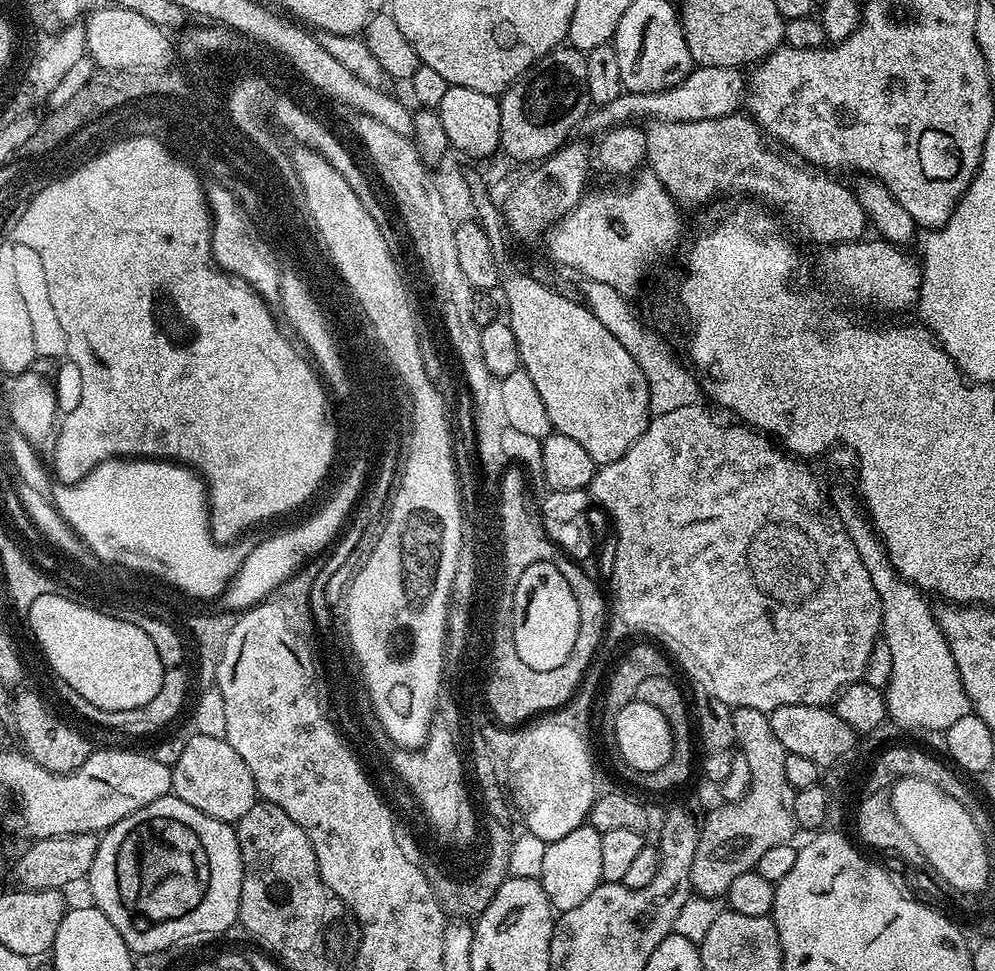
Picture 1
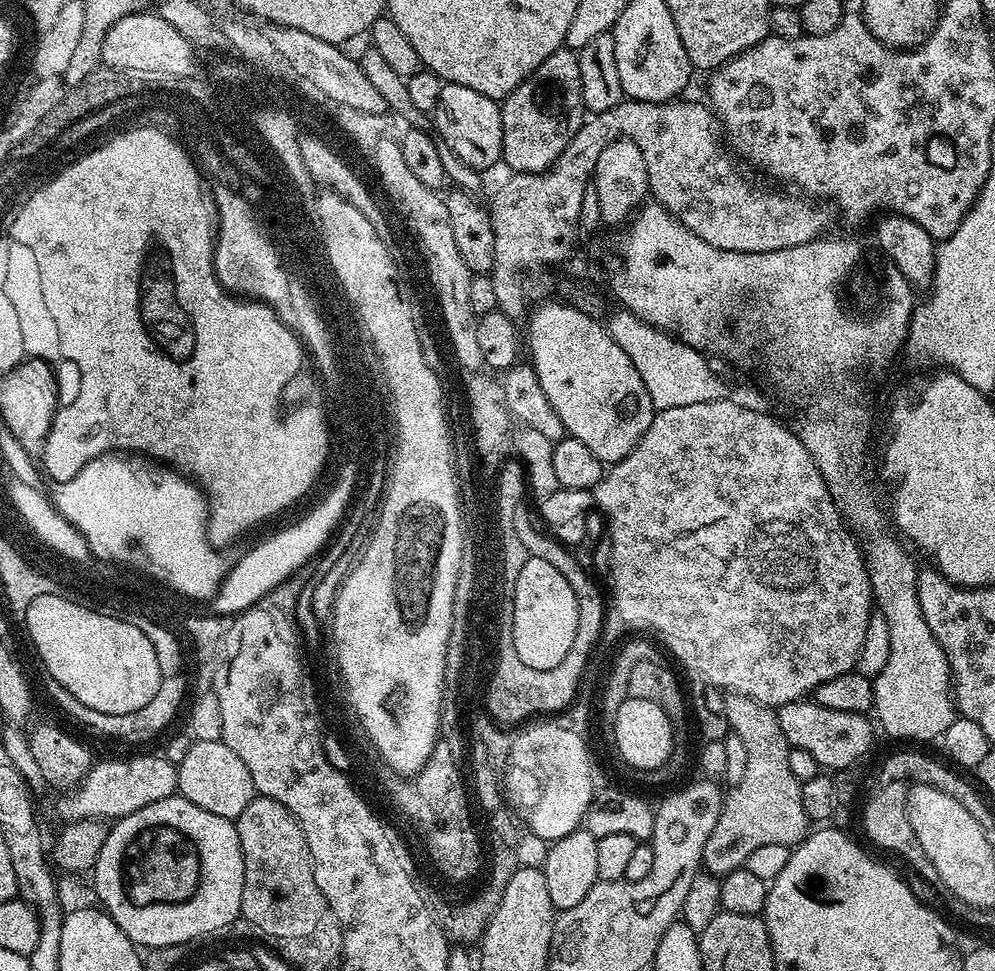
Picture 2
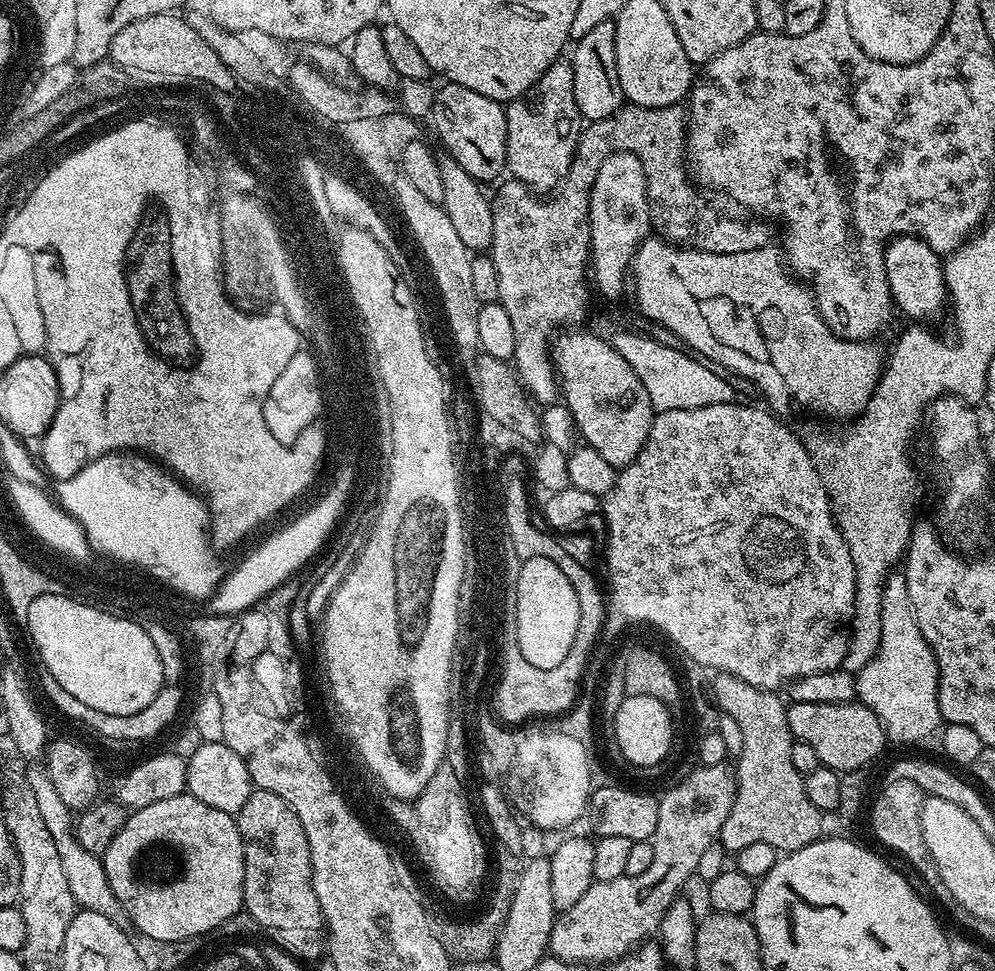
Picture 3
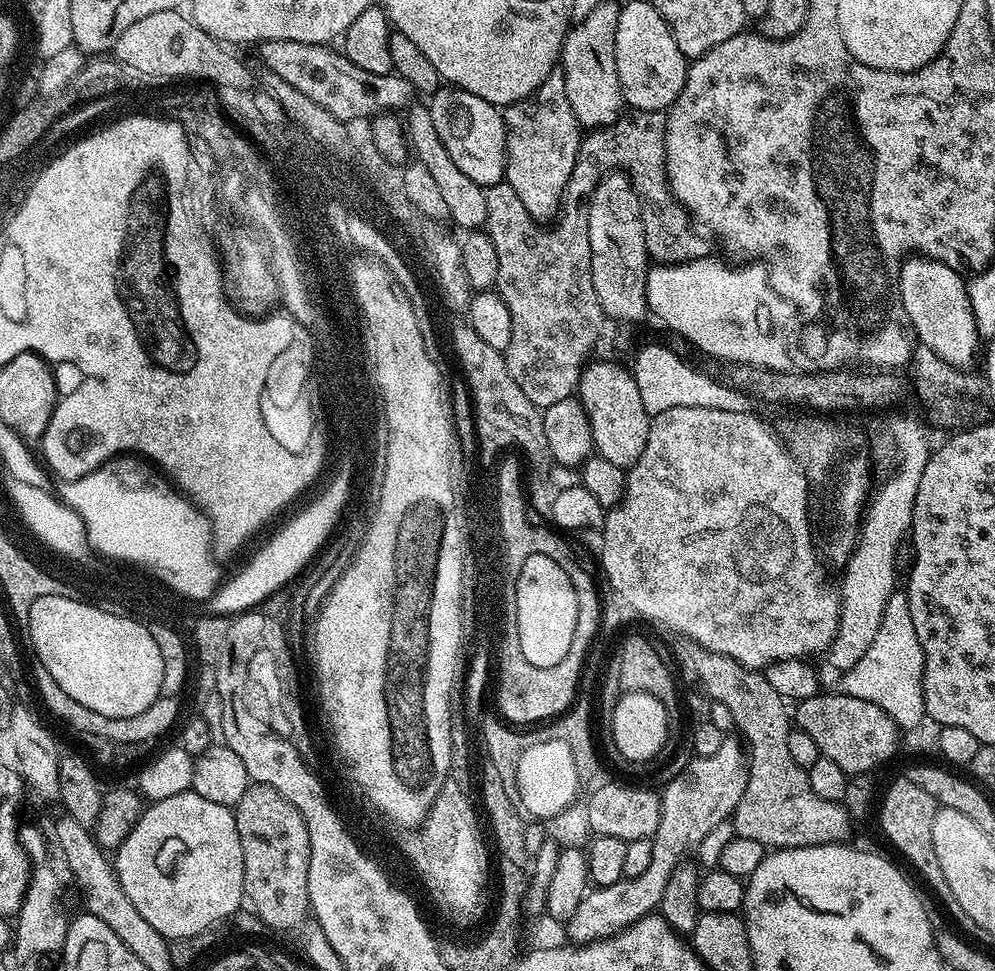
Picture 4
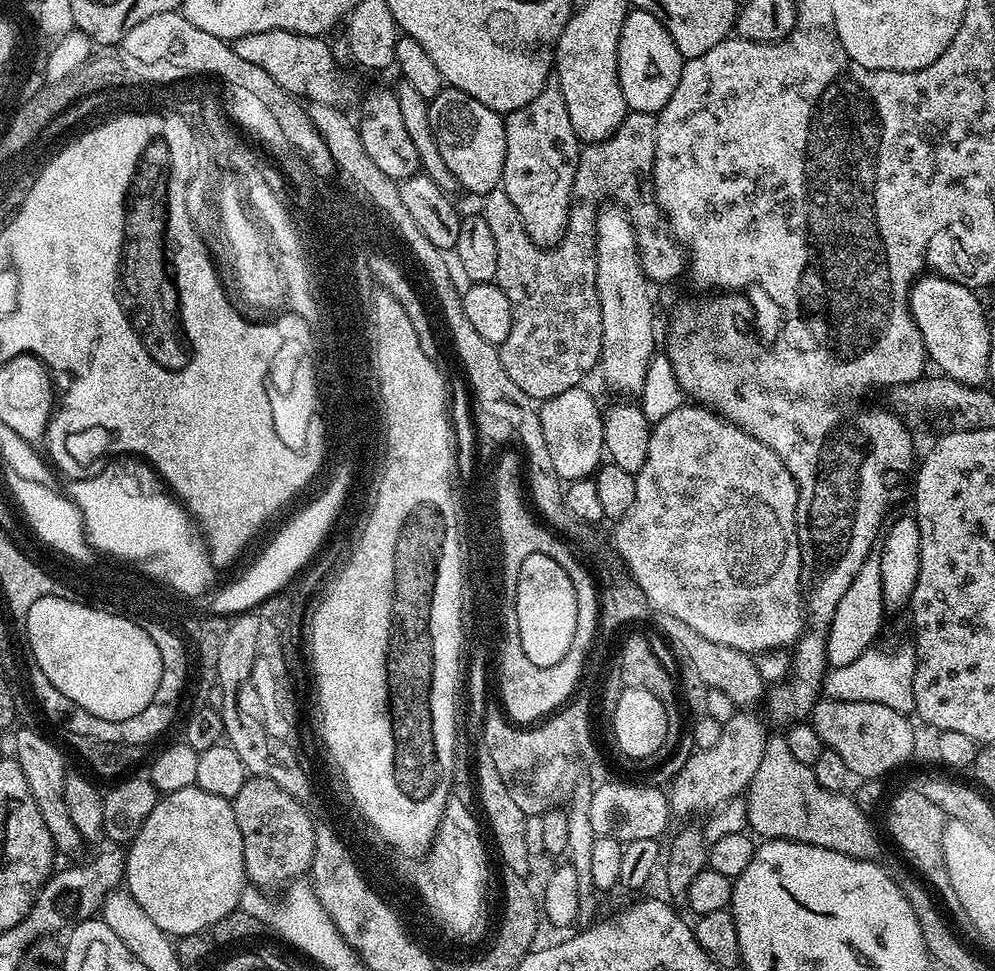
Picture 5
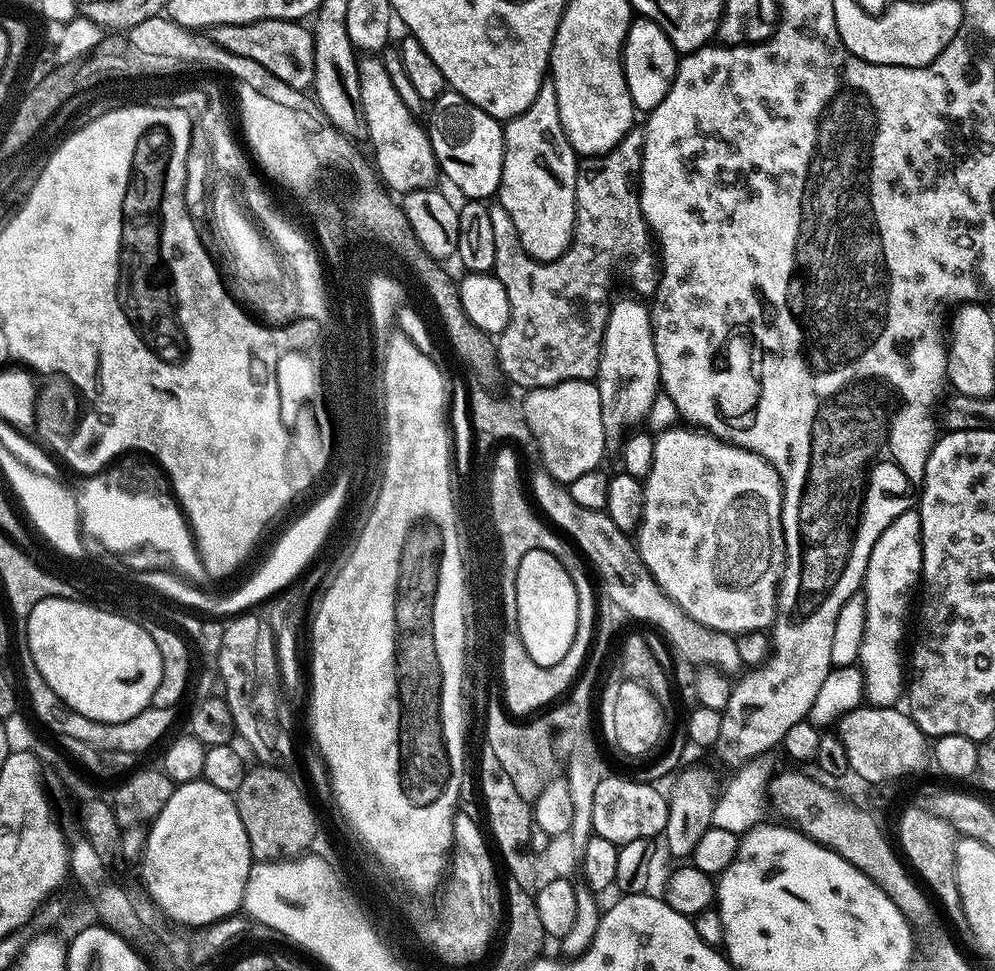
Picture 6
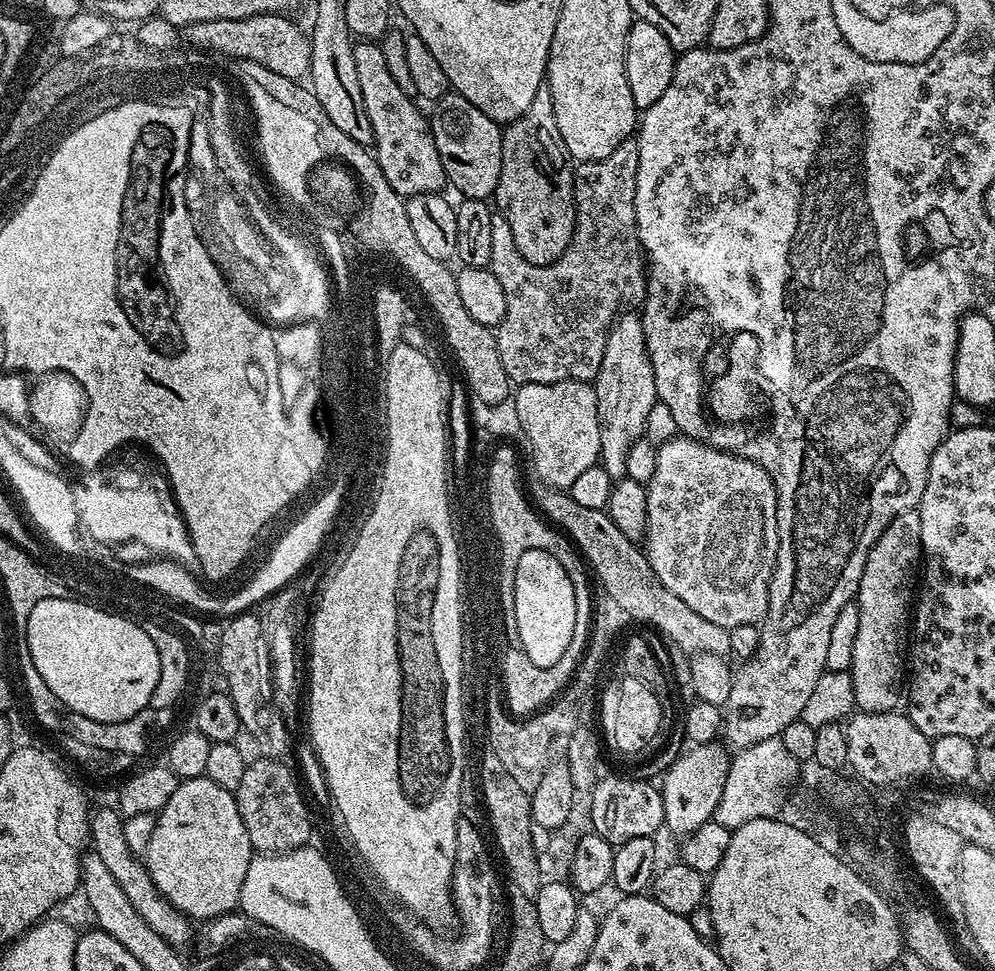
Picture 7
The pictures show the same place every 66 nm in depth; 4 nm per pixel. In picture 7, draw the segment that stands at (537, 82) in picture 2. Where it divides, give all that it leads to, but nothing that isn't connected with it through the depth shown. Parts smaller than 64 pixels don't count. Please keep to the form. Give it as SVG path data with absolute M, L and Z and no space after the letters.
M542 86L538 94L534 94L534 102L526 106L519 118L503 129L500 145L502 154L500 177L494 193L495 207L499 215L504 216L510 224L510 234L514 234L514 246L518 246L522 258L532 264L552 264L563 252L567 252L568 244L572 240L574 208L570 203L570 189L574 184L574 164L571 159L566 158L562 134L554 118L554 98L546 86Z

